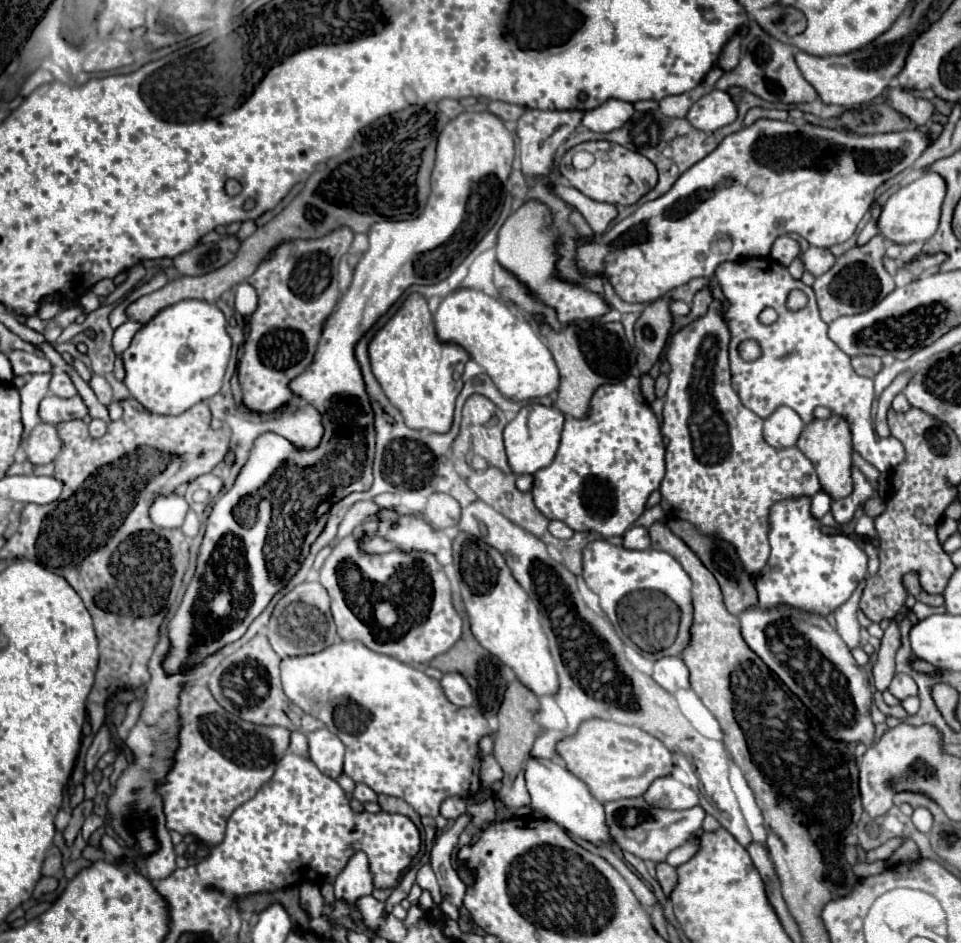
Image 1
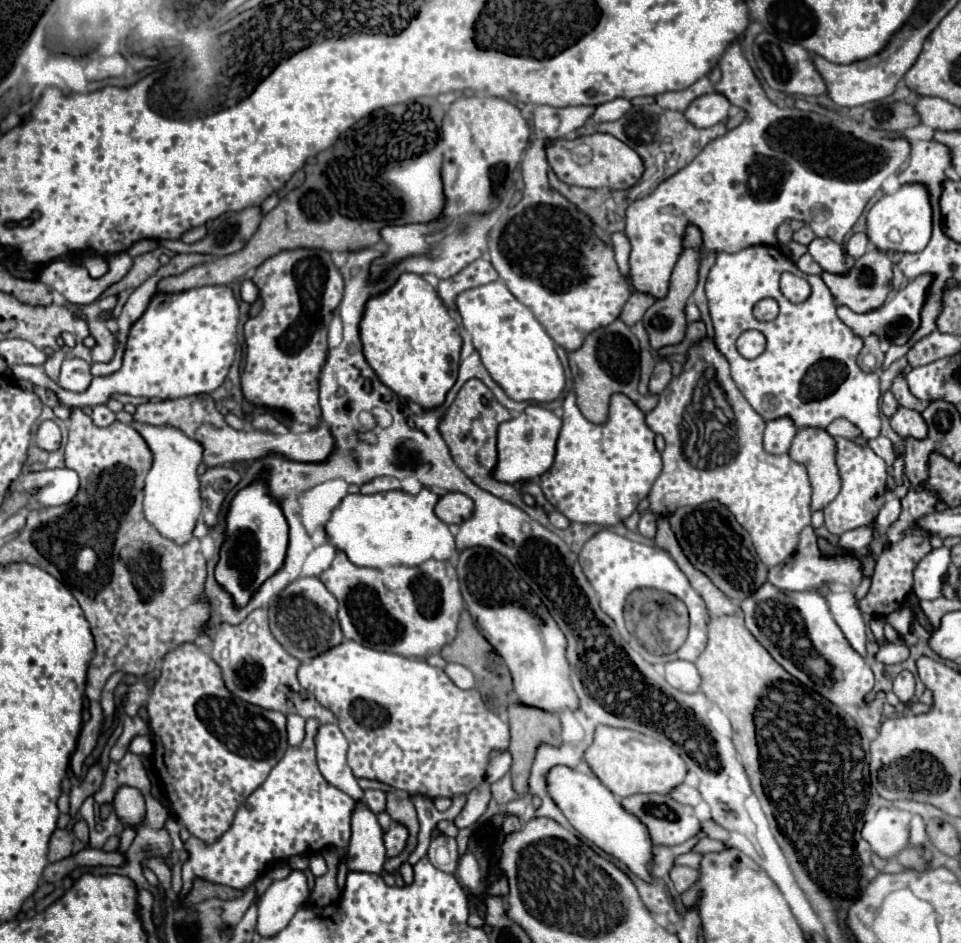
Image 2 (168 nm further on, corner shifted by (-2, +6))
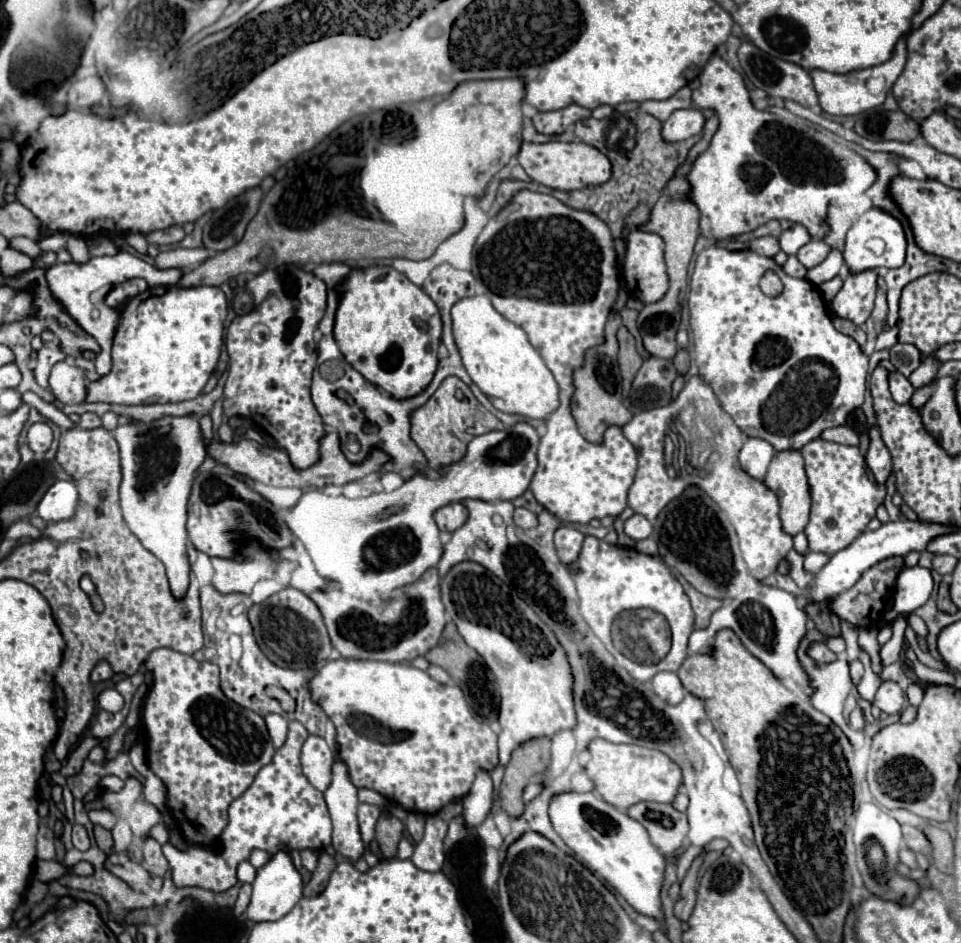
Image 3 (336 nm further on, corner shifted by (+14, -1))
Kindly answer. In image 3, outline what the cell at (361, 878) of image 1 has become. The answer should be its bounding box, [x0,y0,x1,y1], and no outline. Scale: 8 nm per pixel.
[324,755,364,861]

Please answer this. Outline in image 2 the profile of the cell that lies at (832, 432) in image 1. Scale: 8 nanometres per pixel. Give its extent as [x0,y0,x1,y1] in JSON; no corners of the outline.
[790,428,840,510]

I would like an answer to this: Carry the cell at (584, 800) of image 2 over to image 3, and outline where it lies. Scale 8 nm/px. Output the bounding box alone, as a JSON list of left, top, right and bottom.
[550,793,666,921]

